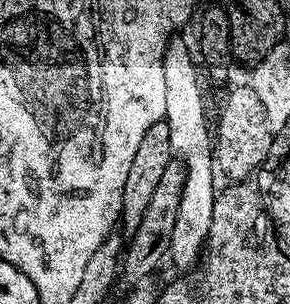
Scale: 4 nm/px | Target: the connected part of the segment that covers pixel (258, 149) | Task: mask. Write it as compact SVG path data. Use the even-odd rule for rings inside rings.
M250 84L239 85L223 101L223 110L219 113L219 130L213 133L213 161L218 172L227 176L228 182L246 182L259 168L259 164L269 155L269 147L273 130L265 123L265 115L261 107L261 101L252 91Z

